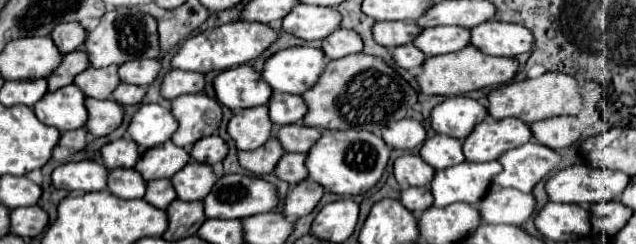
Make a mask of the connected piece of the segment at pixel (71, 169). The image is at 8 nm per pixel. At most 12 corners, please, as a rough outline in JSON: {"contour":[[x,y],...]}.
{"contour":[[91,162],[61,164],[53,186],[67,192],[107,188],[107,168]]}

